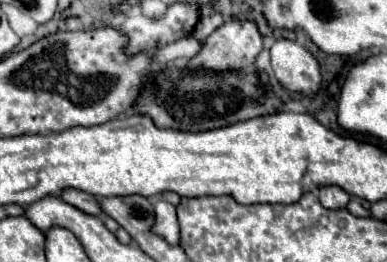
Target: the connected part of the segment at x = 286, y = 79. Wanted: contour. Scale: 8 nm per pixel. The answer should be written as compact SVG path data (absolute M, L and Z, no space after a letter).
M279 39L271 47L271 67L277 81L303 97L315 97L321 87L321 71L315 57L295 41Z

